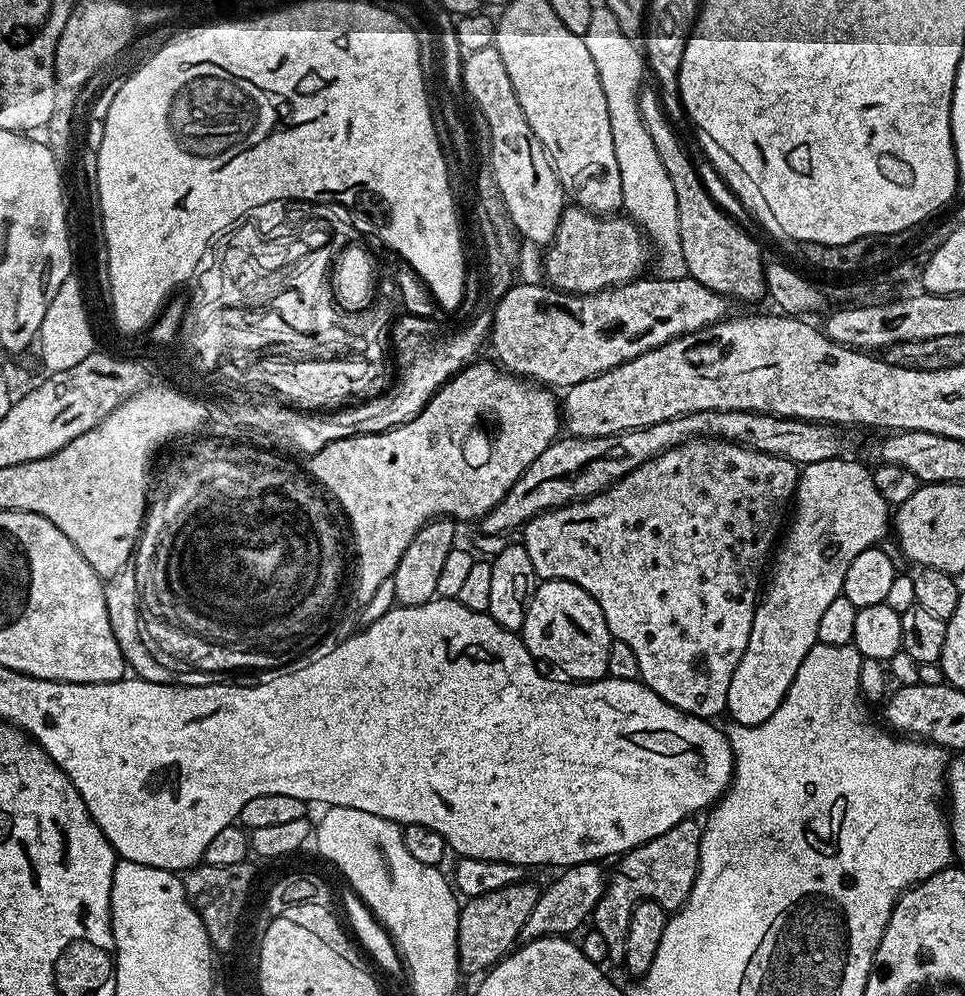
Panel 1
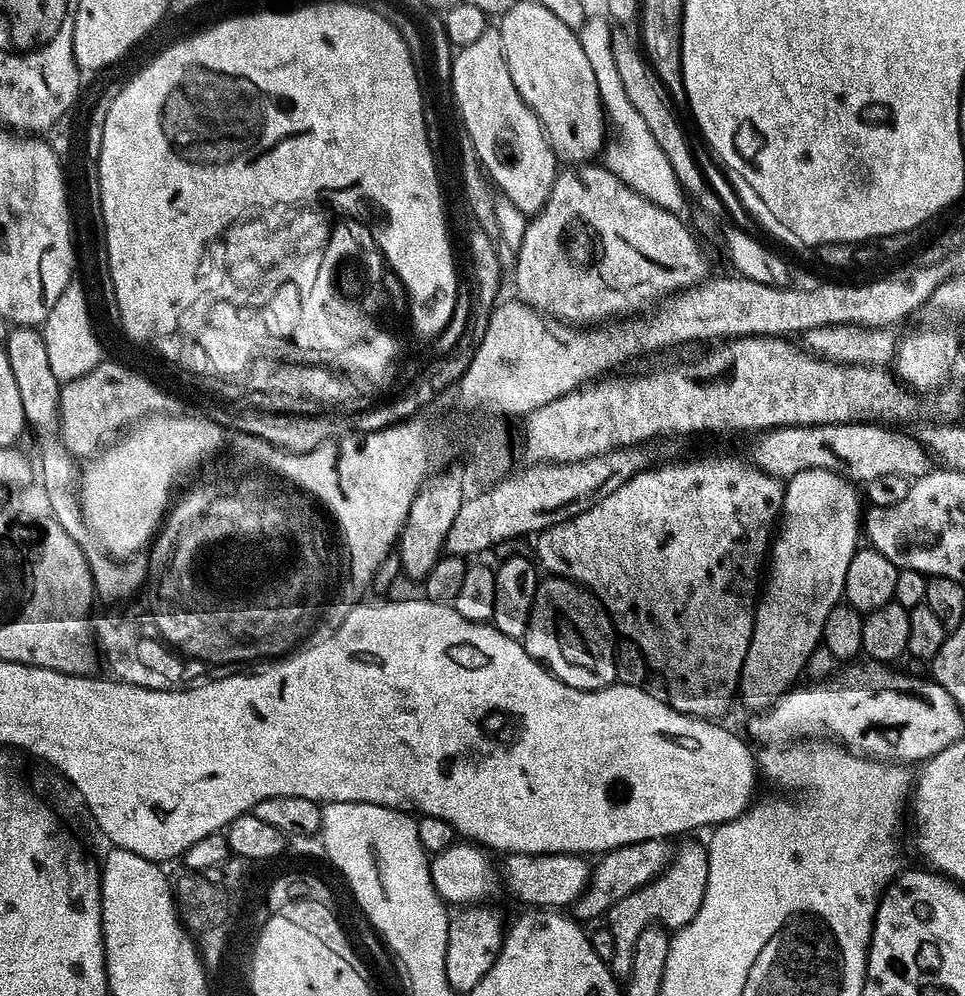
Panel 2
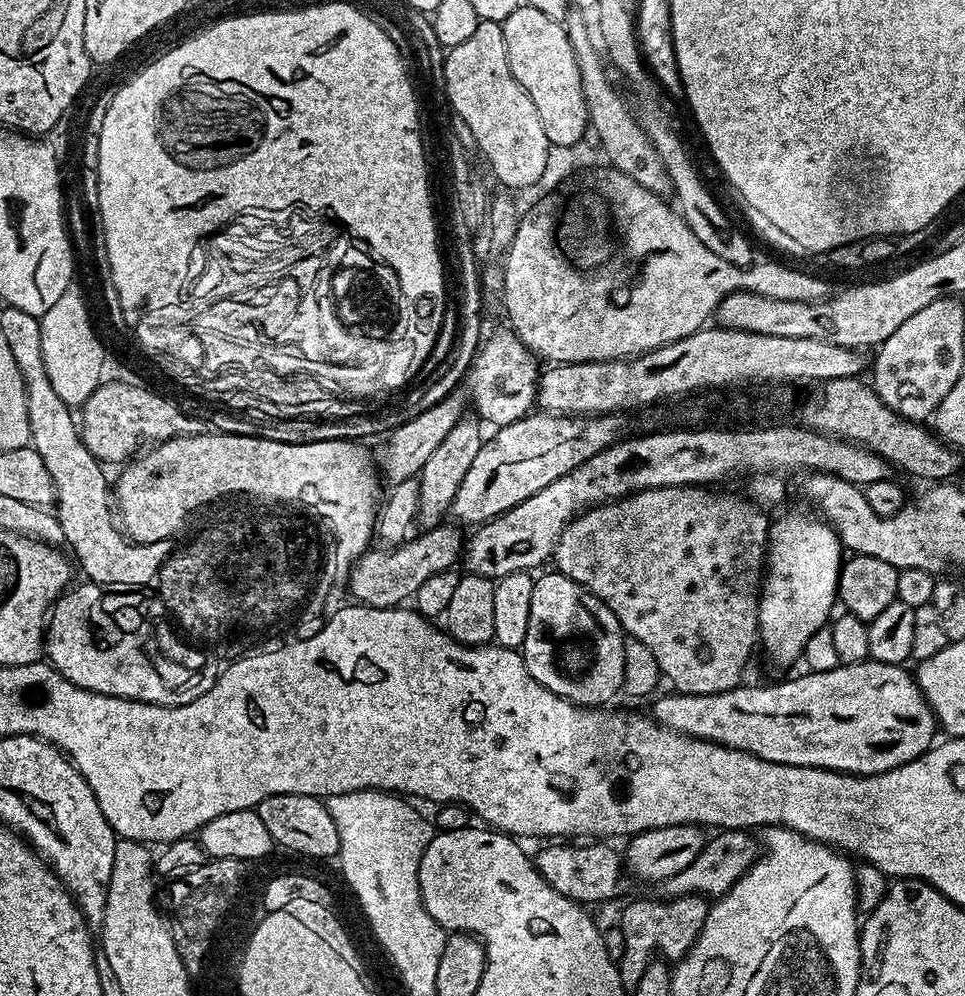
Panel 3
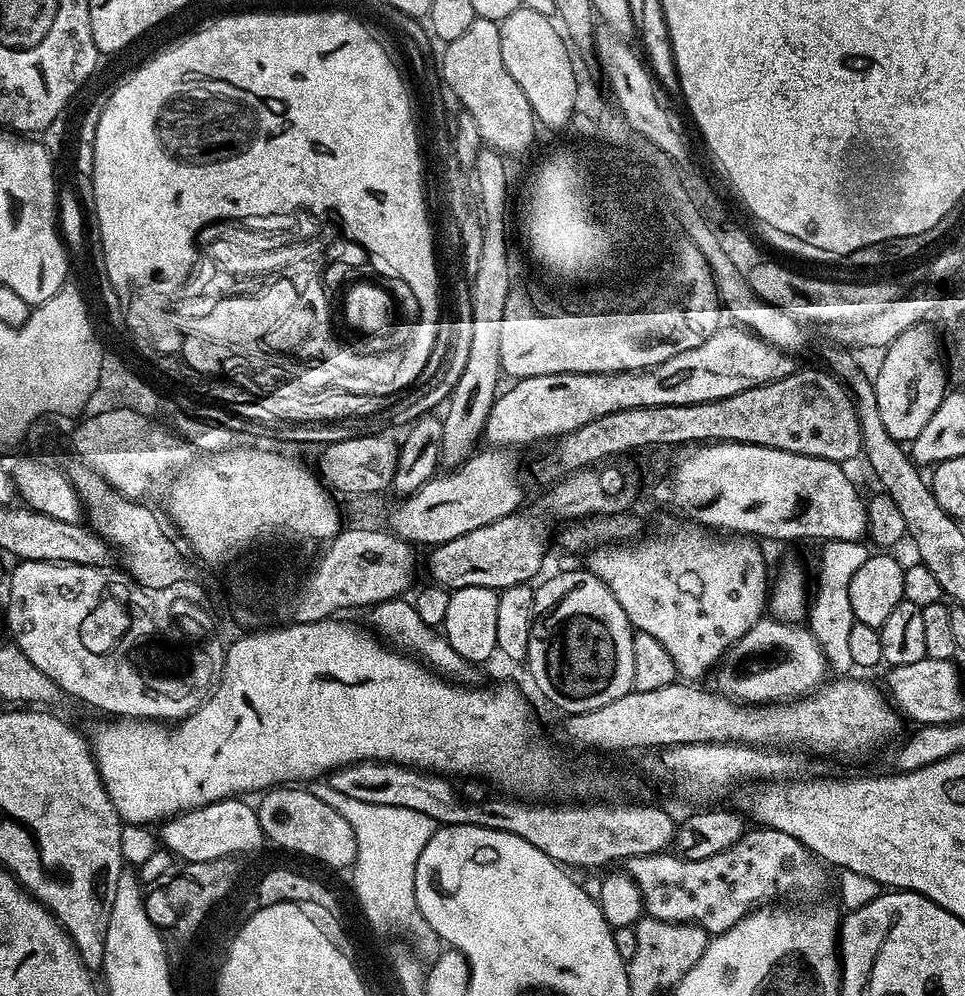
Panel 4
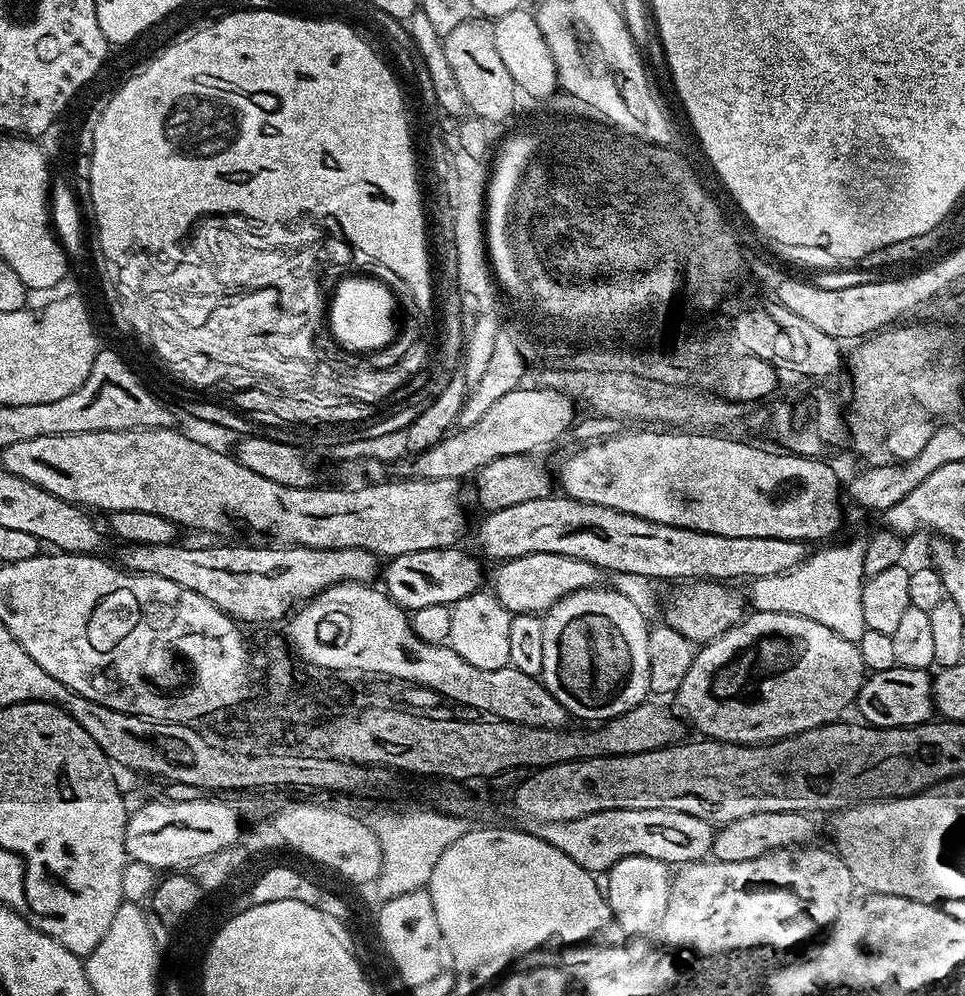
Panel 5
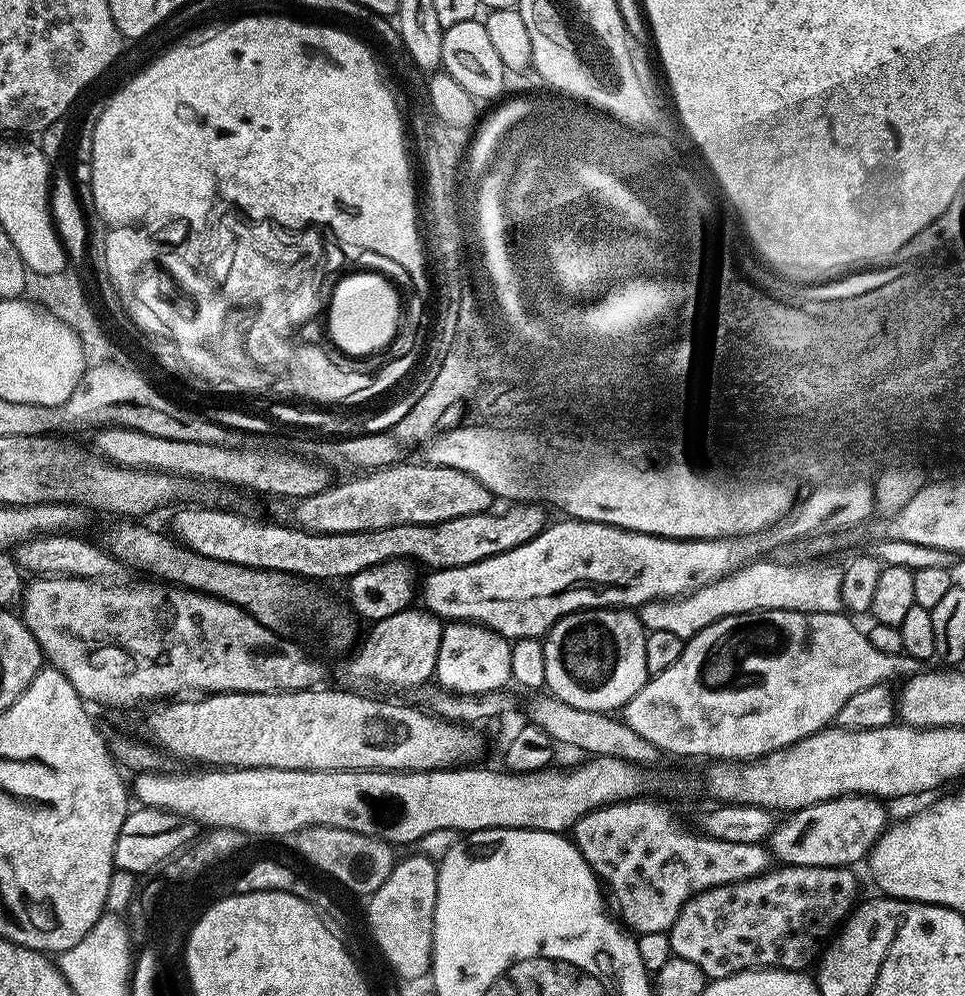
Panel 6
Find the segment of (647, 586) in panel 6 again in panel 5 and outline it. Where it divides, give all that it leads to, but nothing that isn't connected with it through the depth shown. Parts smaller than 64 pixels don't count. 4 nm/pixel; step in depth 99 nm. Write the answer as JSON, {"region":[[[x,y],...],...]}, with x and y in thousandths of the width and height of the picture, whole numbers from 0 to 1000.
{"region":[[[545,556],[541,560],[523,562],[513,567],[514,575],[509,575],[508,587],[514,603],[527,616],[549,614],[563,616],[574,604],[578,604],[587,596],[598,594],[604,590],[619,589],[620,571],[611,564],[603,564],[599,560],[591,560],[582,556]]]}

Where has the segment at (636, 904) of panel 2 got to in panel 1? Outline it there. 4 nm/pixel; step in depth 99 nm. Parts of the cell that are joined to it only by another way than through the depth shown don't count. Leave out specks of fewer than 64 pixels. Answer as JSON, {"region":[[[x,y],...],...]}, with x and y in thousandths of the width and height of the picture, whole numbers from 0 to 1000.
{"region":[[[711,821],[703,825],[694,833],[690,833],[690,837],[682,837],[682,841],[674,841],[641,860],[642,868],[635,880],[633,877],[611,921],[612,931],[624,938],[628,950],[635,957],[646,957],[647,942],[651,938],[657,908],[662,908],[664,904],[677,904],[690,914],[704,914],[713,905],[715,894],[721,890],[721,879],[725,877],[727,858],[727,831],[717,823],[720,822]]]}

